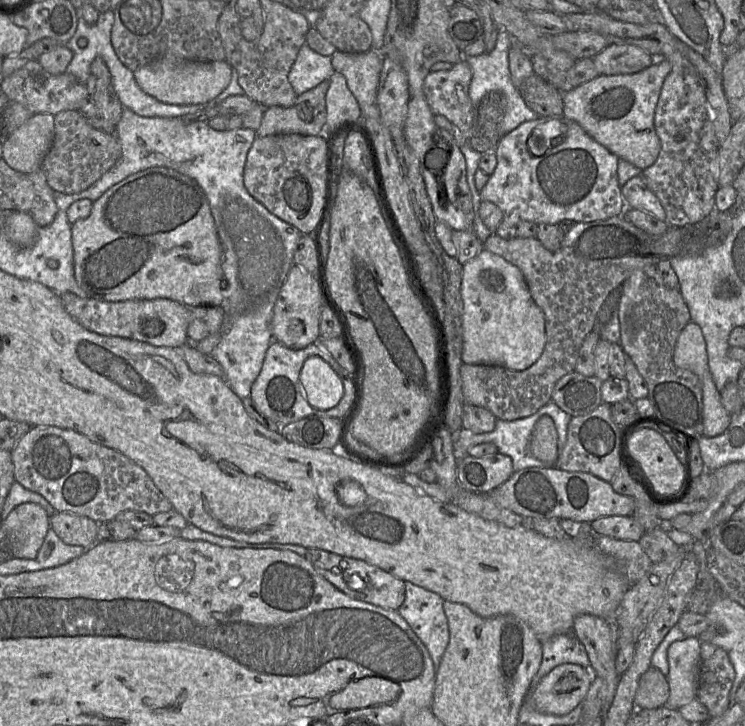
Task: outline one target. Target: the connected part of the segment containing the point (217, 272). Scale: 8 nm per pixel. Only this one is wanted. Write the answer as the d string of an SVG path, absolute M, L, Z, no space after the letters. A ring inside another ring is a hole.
M166 167L148 168L130 175L112 186L93 202L91 213L86 218L79 219L72 224L72 245L74 252L74 278L88 298L107 302L165 298L182 303L189 308L221 306L223 302L226 282L221 267L222 248L208 198L196 180L174 169Z

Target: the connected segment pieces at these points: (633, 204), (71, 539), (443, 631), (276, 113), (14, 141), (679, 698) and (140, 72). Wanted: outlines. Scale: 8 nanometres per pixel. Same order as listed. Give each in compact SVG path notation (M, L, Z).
M641 175L628 180L621 187L621 195L627 208L644 211L660 221L666 221L666 213L661 202L647 187Z
M55 512L49 527L68 545L89 548L97 542L98 523L85 516Z
M411 582L404 584L405 599L397 612L427 648L436 672L449 642L444 600L435 592Z
M326 79L316 87L298 95L291 107L265 107L260 127L256 130L257 136L322 135L322 128L326 123L325 97L329 84L329 79Z
M33 114L7 138L3 138L3 159L14 170L31 173L40 168L55 135L54 115Z
M686 637L669 646L667 651L669 697L663 707L678 710L696 699L700 645L701 641L698 637Z
M161 58L134 71L139 87L160 102L174 105L204 104L214 100L230 83L231 66L224 61L199 62Z

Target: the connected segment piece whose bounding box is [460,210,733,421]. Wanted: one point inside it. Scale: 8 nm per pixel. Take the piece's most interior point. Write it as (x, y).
(570, 285)

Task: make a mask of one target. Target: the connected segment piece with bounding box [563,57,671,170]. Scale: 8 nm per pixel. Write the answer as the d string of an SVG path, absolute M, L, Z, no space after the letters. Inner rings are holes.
M656 57L653 64L635 74L598 75L563 93L563 117L576 122L591 138L640 170L654 164L660 153L660 140L654 128L654 115L670 62Z

